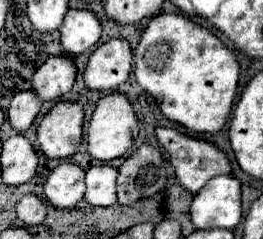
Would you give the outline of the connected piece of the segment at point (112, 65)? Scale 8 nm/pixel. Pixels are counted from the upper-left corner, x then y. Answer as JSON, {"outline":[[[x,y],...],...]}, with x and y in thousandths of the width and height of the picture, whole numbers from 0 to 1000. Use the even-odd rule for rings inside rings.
{"outline":[[[422,159],[338,243],[323,351],[346,377],[445,377],[483,343],[506,276],[506,218],[475,159]]]}

